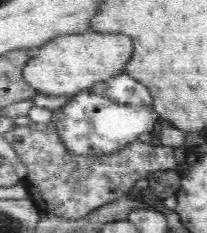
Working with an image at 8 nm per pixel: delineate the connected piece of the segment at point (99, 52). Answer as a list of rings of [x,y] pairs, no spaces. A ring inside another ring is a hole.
[[[91,28],[85,33],[70,33],[53,38],[49,43],[36,48],[22,72],[25,83],[38,93],[76,95],[92,88],[96,83],[124,73],[127,60],[133,56],[133,39],[119,33],[97,33]]]

